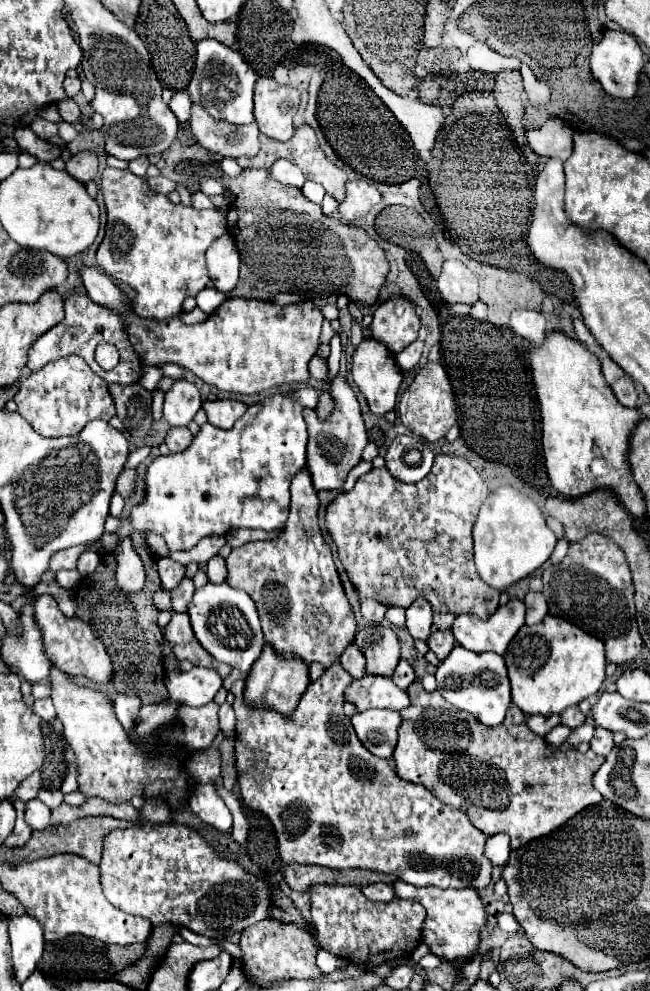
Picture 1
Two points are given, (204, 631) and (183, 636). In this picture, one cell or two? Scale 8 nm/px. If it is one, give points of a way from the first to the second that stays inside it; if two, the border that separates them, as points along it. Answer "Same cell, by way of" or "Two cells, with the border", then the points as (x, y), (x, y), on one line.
Two cells, with the border (186, 612), (186, 615), (189, 615), (190, 627), (193, 629), (198, 643), (215, 660), (228, 664), (234, 669)

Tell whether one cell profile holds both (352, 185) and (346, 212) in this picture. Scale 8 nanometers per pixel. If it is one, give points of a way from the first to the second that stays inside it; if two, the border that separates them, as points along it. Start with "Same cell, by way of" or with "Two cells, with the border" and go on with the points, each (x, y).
Same cell, by way of (353, 199)

